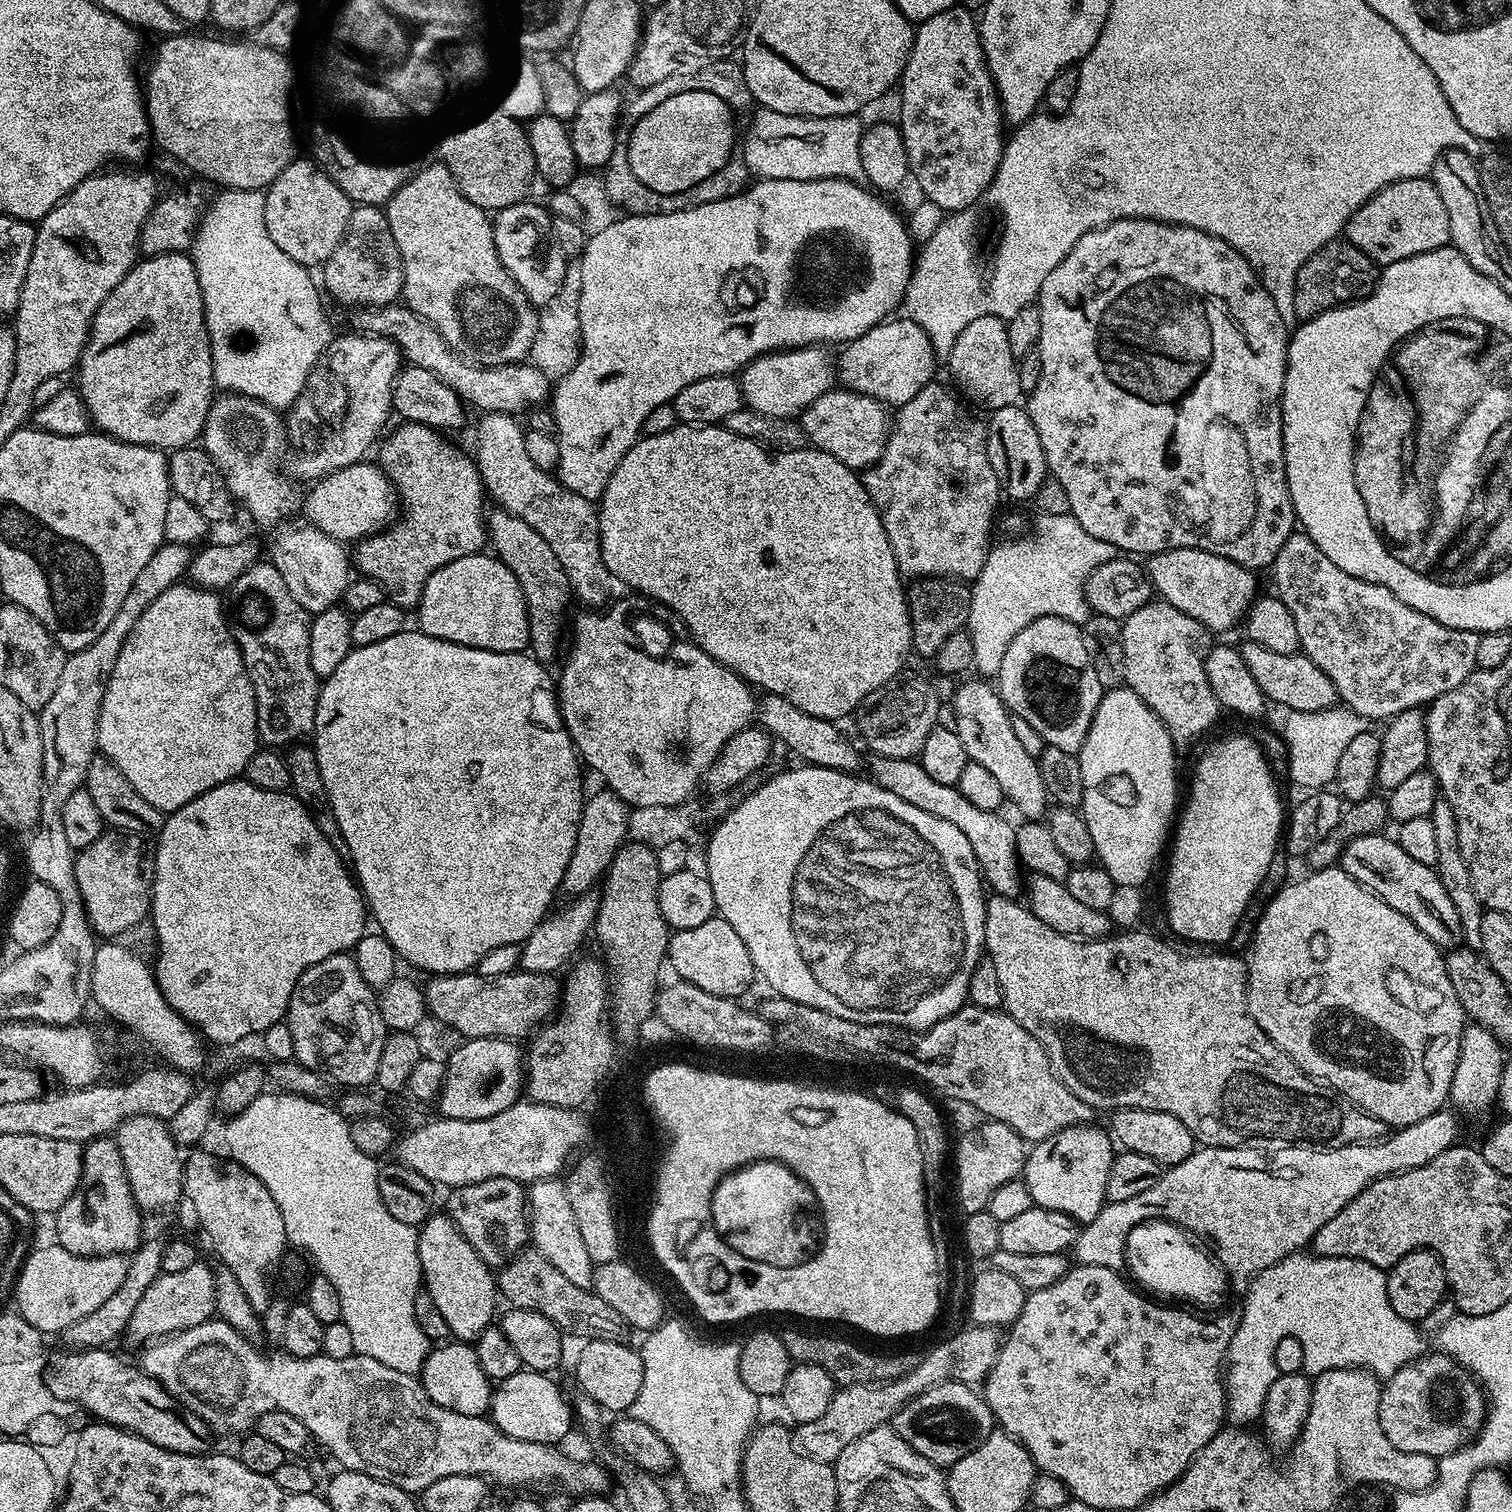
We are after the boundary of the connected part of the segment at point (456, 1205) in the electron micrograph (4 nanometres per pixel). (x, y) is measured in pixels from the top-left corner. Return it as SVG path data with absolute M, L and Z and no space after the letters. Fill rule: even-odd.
M490 1178L486 1182L474 1182L470 1186L453 1188L447 1195L446 1215L456 1223L457 1230L463 1234L466 1242L470 1242L470 1246L474 1246L482 1262L486 1262L489 1268L499 1270L525 1251L530 1240L530 1225L526 1211L526 1188L521 1181L510 1178Z

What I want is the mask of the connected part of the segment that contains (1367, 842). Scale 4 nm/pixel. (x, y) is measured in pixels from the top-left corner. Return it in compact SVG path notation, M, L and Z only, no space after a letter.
M1391 835L1354 838L1342 850L1338 867L1350 874L1354 882L1382 898L1386 906L1394 906L1398 914L1410 918L1410 922L1414 922L1414 926L1418 926L1418 930L1422 930L1422 934L1426 934L1426 938L1430 938L1430 942L1440 949L1451 950L1464 944L1462 924L1458 922L1454 902L1450 902L1446 886L1442 886L1435 867L1418 862L1418 858L1410 858L1410 854L1406 854L1406 850L1402 850L1402 846Z

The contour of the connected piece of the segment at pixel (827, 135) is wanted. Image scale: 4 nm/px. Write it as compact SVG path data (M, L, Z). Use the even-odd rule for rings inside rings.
M767 110L757 111L752 125L748 128L748 137L744 140L742 157L753 177L761 180L864 180L860 143L864 137L865 125L860 124L861 117L854 116L791 116Z

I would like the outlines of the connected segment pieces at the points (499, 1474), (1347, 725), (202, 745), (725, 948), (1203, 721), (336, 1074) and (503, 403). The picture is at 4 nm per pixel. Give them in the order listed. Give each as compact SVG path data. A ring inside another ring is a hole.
M213 1318L198 1326L190 1326L190 1330L182 1330L149 1343L143 1349L144 1357L138 1360L138 1364L178 1403L205 1420L213 1433L244 1434L255 1429L262 1414L282 1410L286 1414L294 1414L294 1418L306 1426L313 1441L321 1444L340 1463L337 1465L341 1469L349 1468L370 1474L370 1478L390 1482L413 1494L423 1492L426 1486L438 1482L438 1478L450 1478L450 1474L482 1476L493 1485L505 1484L508 1488L544 1488L547 1484L557 1484L572 1498L607 1493L610 1473L603 1463L575 1460L551 1444L510 1438L510 1434L502 1434L502 1430L498 1430L491 1419L484 1416L454 1414L454 1410L446 1410L432 1401L413 1374L390 1370L390 1366L382 1366L382 1362L374 1362L374 1358L355 1354L348 1358L330 1358L323 1354L296 1358L289 1352L277 1350L267 1356L252 1344L255 1343L234 1326L225 1320Z
M1337 706L1313 712L1288 712L1285 715L1282 744L1288 747L1288 772L1303 790L1324 790L1335 781L1338 761L1357 734L1369 731L1370 721L1354 709Z
M181 582L172 588L167 588L138 618L134 630L126 638L122 650L118 654L118 662L114 662L114 670L110 674L110 682L106 686L106 694L102 698L102 706L98 714L98 742L96 743L99 755L106 757L122 774L126 774L126 782L150 802L158 811L165 814L186 806L194 798L206 794L206 790L214 790L214 786L225 784L228 780L243 777L246 762L258 751L258 737L256 735L256 699L254 686L248 677L244 659L236 639L232 636L229 617L226 615L226 604L220 600L215 591L206 588L197 588L188 582Z
M716 914L711 920L700 926L673 931L668 938L667 963L677 973L679 979L688 984L698 986L715 996L740 998L740 995L752 984L754 969L750 950L746 950L746 942L738 938L734 926Z
M1159 598L1134 610L1134 614L1125 618L1120 626L1123 683L1134 690L1134 694L1154 710L1154 714L1158 714L1172 743L1180 750L1194 743L1203 732L1210 731L1212 723L1222 715L1220 703L1218 698L1214 698L1214 690L1210 690L1204 669L1206 654L1213 643L1213 633L1202 626L1198 618L1190 618L1190 614L1174 610L1174 606Z
M341 954L322 958L322 962L311 964L298 978L288 1003L286 1022L290 1026L290 1034L294 1037L295 1063L309 1068L312 1072L321 1072L340 1084L348 1084L349 1089L356 1090L360 1084L371 1085L378 1074L378 1062L382 1059L382 1046L390 1029L382 1022L382 1014L378 1010L376 992L366 986L362 974L358 974L358 966L351 954Z
M385 304L382 308L369 308L357 311L355 331L360 334L387 336L400 347L403 359L411 367L430 370L450 390L459 394L465 405L480 408L481 413L501 412L507 416L527 413L537 406L543 405L550 396L550 379L531 362L519 364L500 364L496 368L486 368L483 364L474 364L460 355L438 334L434 326L430 326L421 316L402 310L401 305Z

